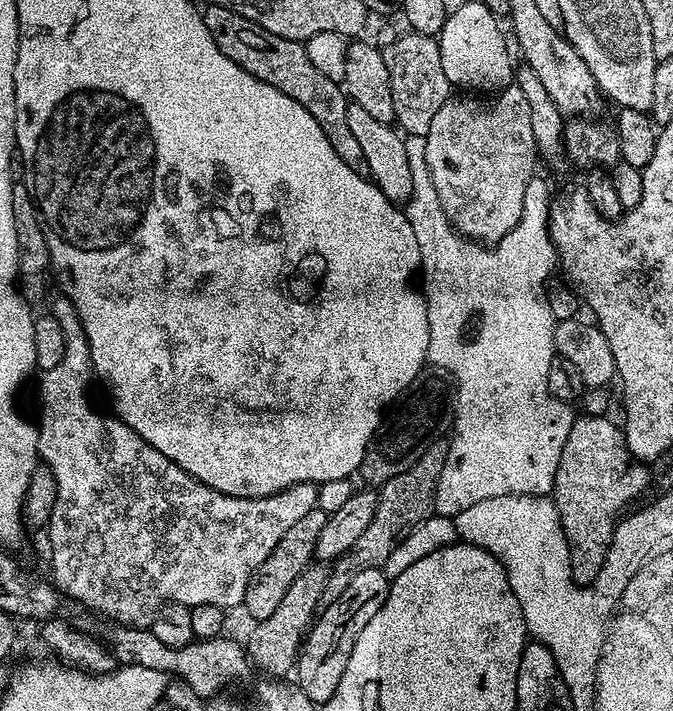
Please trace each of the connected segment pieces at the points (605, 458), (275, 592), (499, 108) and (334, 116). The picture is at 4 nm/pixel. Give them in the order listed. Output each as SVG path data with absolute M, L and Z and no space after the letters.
M577 415L570 434L566 434L562 462L558 462L558 474L550 493L564 531L566 568L572 573L572 583L595 584L598 570L602 570L602 562L606 562L618 517L631 500L638 499L648 488L648 468L647 463L637 460L628 449L617 421L615 424L604 416Z
M320 508L310 510L310 514L305 514L297 524L290 526L290 530L282 536L282 542L274 546L270 558L266 558L266 562L262 562L262 566L254 570L250 586L246 586L242 605L243 611L248 611L249 621L265 620L270 618L270 614L274 614L275 608L282 603L286 590L290 590L290 585L294 583L294 578L298 578L298 574L305 572L308 565L313 563L318 546L318 534L322 534L322 528L326 526L328 518L329 513Z
M515 86L499 89L495 94L487 97L489 100L479 100L481 97L476 94L464 94L462 96L464 97L461 100L449 98L438 110L438 114L434 114L434 122L430 122L430 130L426 137L426 166L430 170L434 190L438 190L438 202L442 202L442 210L448 221L452 223L453 228L460 235L467 236L470 240L495 242L506 234L510 234L510 230L514 230L514 226L522 218L522 202L526 198L526 186L530 186L530 182L537 175L536 160L538 161L538 153L534 142L534 130L530 127L530 106L526 102L526 94L522 94L522 90Z
M215 2L209 3L209 8L205 12L203 9L202 19L204 28L210 30L212 42L218 46L218 50L222 54L226 54L226 58L230 62L234 62L237 68L244 69L247 75L258 78L262 84L274 86L274 90L281 92L285 100L296 100L298 106L302 106L302 110L306 110L306 114L310 114L310 118L314 118L314 122L318 122L318 126L322 126L324 140L330 142L332 155L337 156L340 162L346 165L348 171L367 173L366 157L362 155L362 149L358 146L354 133L346 122L346 114L350 103L349 97L341 85L334 83L330 78L326 78L326 74L322 74L311 64L301 41L278 38L278 34L270 34L270 30L258 26L250 18L242 18L242 14L238 14L226 6L218 6Z

